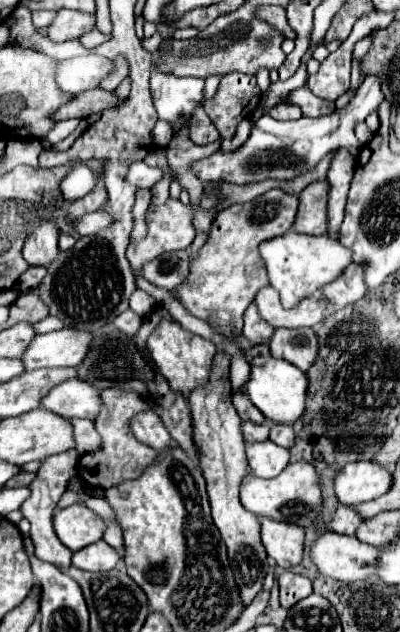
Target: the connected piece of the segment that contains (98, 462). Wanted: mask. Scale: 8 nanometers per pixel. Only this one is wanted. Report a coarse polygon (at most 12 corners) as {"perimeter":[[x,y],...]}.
{"perimeter":[[102,390],[94,424],[102,438],[82,456],[90,488],[136,478],[158,456],[128,428],[150,408],[138,394]]}

